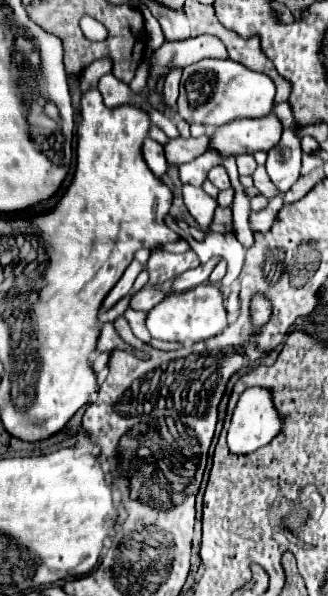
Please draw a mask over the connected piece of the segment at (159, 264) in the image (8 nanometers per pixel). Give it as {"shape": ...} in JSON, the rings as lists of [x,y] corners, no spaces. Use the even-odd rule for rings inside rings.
{"shape":[[[160,246],[150,250],[150,260],[146,264],[146,270],[150,274],[150,284],[164,284],[168,280],[174,280],[182,272],[196,268],[200,264],[198,256],[190,250],[186,254],[170,254],[164,252]]]}

